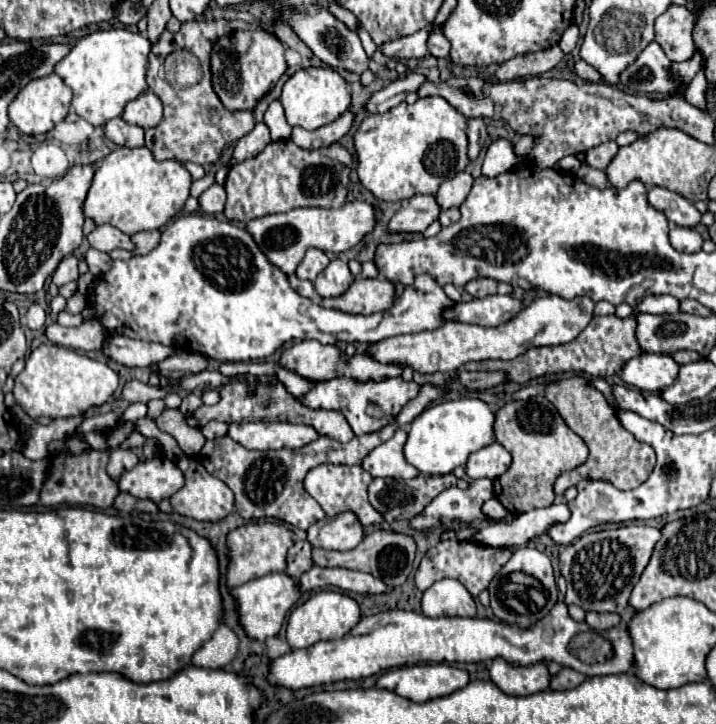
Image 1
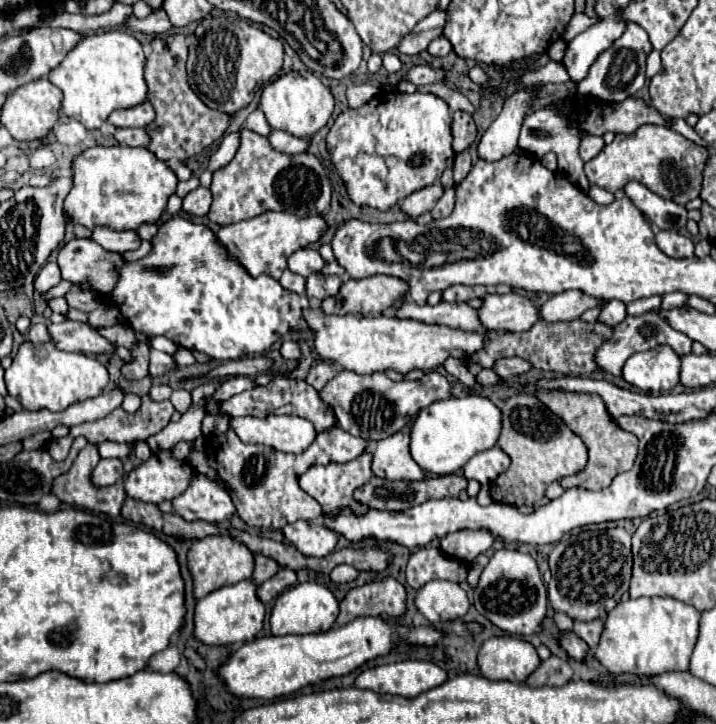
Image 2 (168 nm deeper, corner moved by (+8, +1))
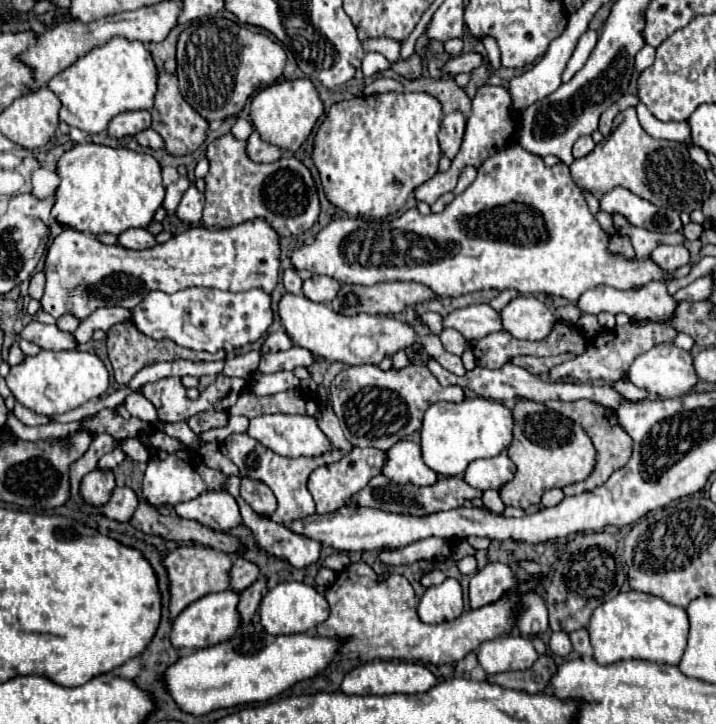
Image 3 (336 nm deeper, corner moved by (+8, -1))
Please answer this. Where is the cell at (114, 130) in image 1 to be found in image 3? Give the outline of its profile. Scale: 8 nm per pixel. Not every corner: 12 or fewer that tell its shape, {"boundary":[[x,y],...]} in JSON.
{"boundary":[[152,128],[136,134],[140,146],[160,150],[164,140]]}

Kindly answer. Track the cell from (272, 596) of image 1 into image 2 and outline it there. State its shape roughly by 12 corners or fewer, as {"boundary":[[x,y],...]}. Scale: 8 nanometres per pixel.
{"boundary":[[256,584],[218,588],[194,608],[194,638],[238,644],[262,628]]}

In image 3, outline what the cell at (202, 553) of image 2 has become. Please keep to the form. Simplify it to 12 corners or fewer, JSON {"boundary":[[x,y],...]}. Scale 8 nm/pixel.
{"boundary":[[204,546],[164,558],[170,616],[228,590],[232,560]]}

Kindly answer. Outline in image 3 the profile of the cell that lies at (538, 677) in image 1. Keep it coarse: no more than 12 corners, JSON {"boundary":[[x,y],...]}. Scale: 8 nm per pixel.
{"boundary":[[500,636],[480,644],[488,674],[528,670],[538,654],[528,638]]}

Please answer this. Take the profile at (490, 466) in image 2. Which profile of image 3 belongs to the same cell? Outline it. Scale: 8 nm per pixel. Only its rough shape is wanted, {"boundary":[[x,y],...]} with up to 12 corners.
{"boundary":[[506,454],[472,462],[464,480],[478,490],[498,490],[514,478]]}

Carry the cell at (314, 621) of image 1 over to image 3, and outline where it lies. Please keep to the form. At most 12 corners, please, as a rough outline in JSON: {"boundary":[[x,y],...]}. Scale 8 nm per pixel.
{"boundary":[[284,582],[260,602],[268,634],[312,632],[328,618],[326,598]]}

